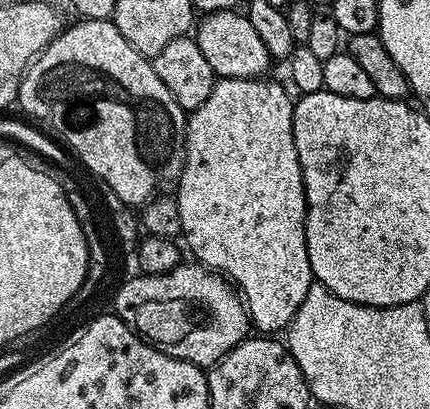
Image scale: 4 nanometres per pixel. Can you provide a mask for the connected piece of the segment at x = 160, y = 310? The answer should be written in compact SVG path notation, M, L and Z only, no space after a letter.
M183 262L179 264L177 268L168 270L168 274L156 274L155 276L134 274L131 280L126 280L119 286L118 293L114 296L114 308L112 308L112 312L113 315L119 316L129 328L133 328L143 340L155 346L160 346L162 351L168 353L170 356L175 356L181 360L187 360L199 366L213 366L217 364L218 361L227 356L241 340L247 339L248 333L252 328L250 314L246 310L241 295L236 291L235 285L227 280L225 276L197 262Z

